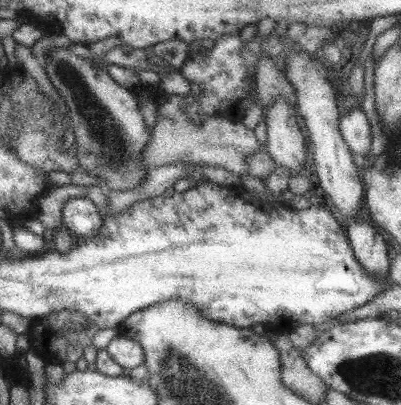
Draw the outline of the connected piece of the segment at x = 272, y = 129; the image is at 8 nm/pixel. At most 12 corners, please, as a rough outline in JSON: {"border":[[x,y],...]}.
{"border":[[276,98],[266,117],[265,151],[294,175],[305,168],[298,111]]}

